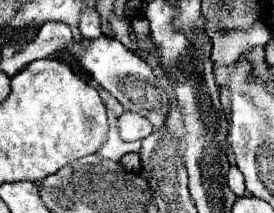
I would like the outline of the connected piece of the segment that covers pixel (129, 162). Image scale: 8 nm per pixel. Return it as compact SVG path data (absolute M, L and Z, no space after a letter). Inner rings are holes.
M130 152L130 154L122 156L120 164L122 164L126 170L130 170L130 172L140 172L140 156L138 156L136 152Z

